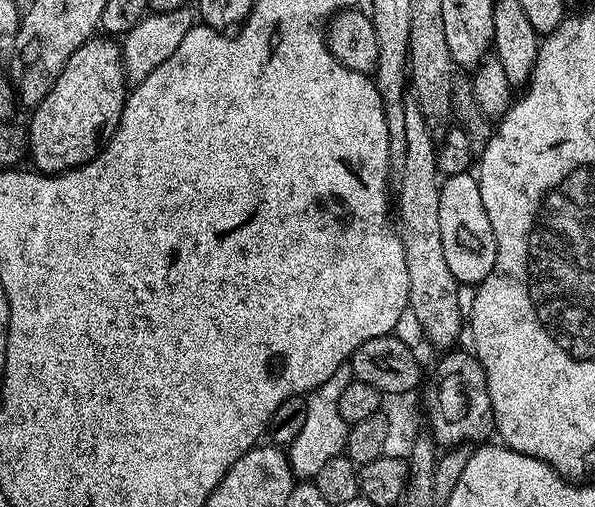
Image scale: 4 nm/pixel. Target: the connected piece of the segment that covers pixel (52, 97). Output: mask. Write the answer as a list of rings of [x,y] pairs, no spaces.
[[[96,35],[81,47],[77,47],[69,63],[65,63],[61,75],[57,75],[57,83],[53,83],[49,95],[45,95],[45,99],[41,99],[41,103],[30,114],[29,157],[30,160],[35,160],[34,168],[38,172],[54,175],[87,165],[99,154],[105,138],[109,139],[114,135],[123,114],[123,105],[127,101],[129,86],[127,76],[123,74],[122,48],[111,41],[114,40],[110,36]]]

